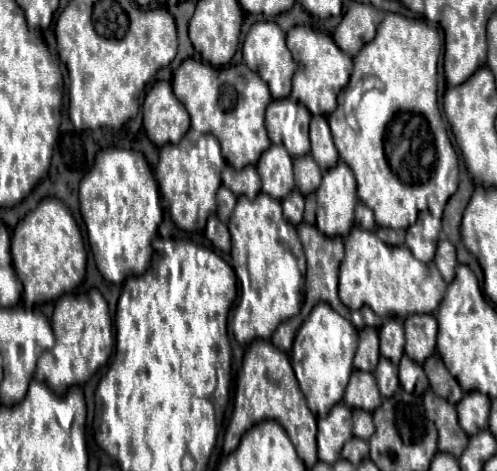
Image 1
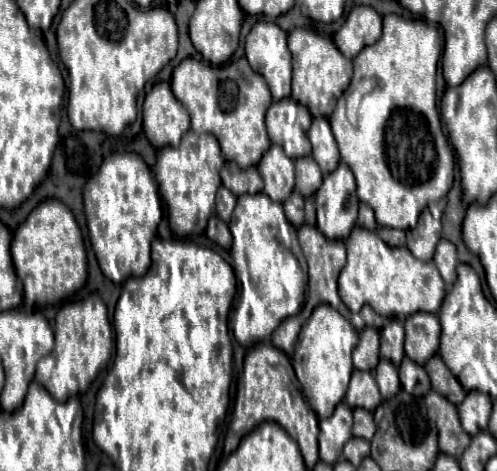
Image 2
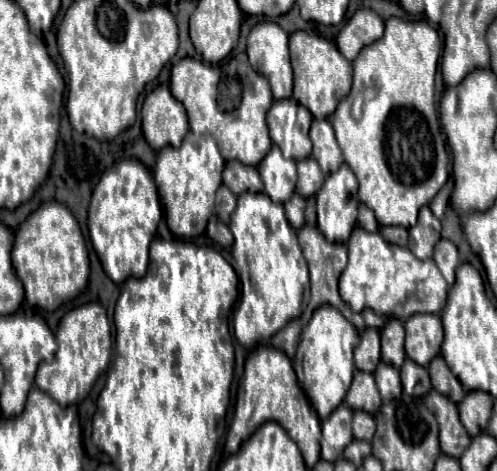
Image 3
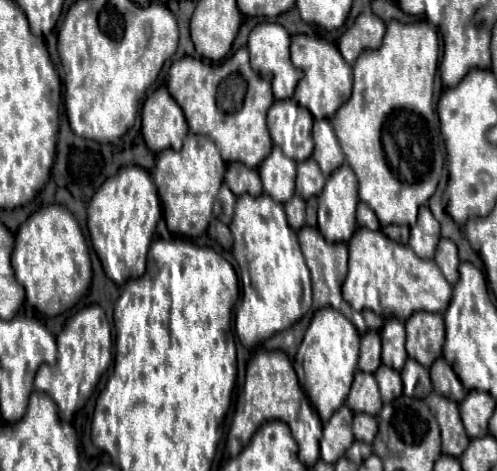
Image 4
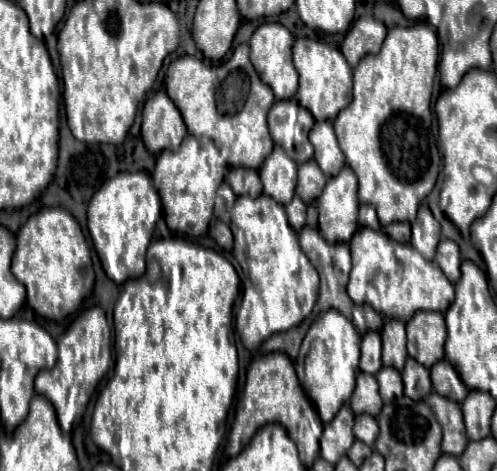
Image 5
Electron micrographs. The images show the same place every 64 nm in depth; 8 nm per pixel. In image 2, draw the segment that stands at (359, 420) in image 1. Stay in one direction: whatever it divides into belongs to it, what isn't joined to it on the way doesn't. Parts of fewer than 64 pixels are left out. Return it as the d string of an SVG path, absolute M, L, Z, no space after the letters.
M354 408L354 436L370 440L376 432L376 424L372 420L370 412L364 412L364 408Z

